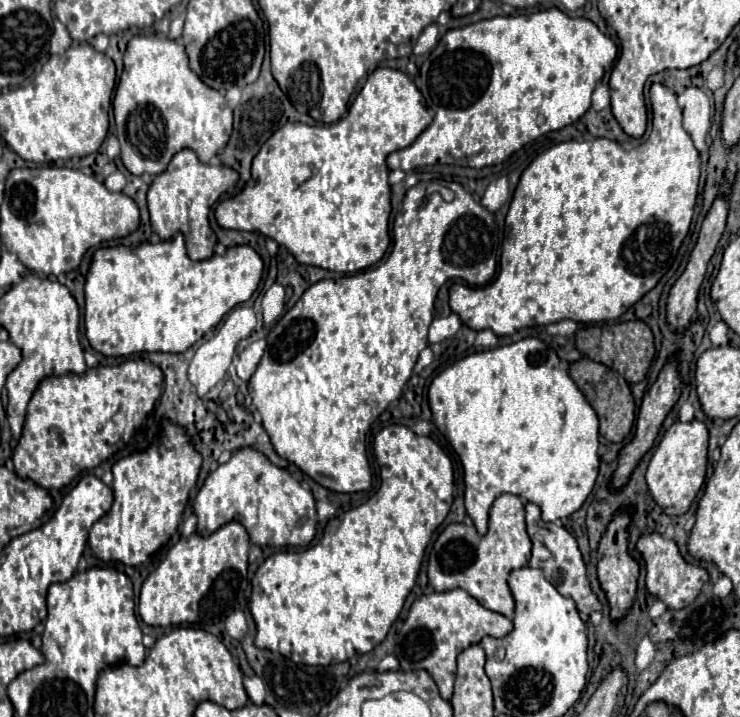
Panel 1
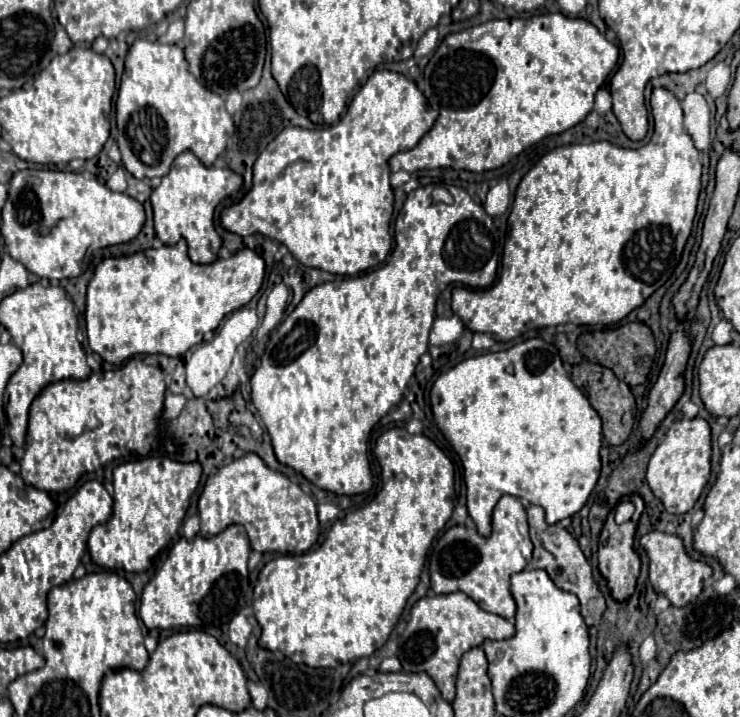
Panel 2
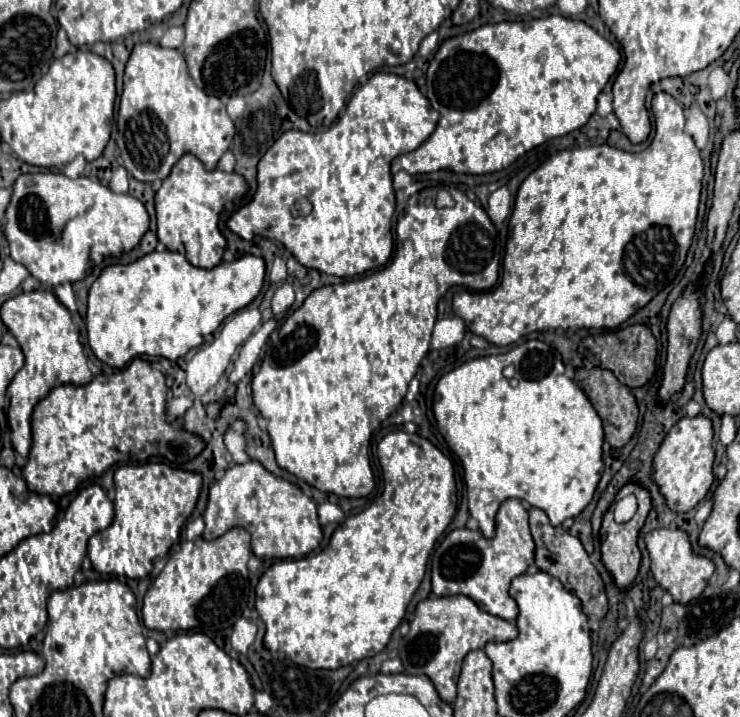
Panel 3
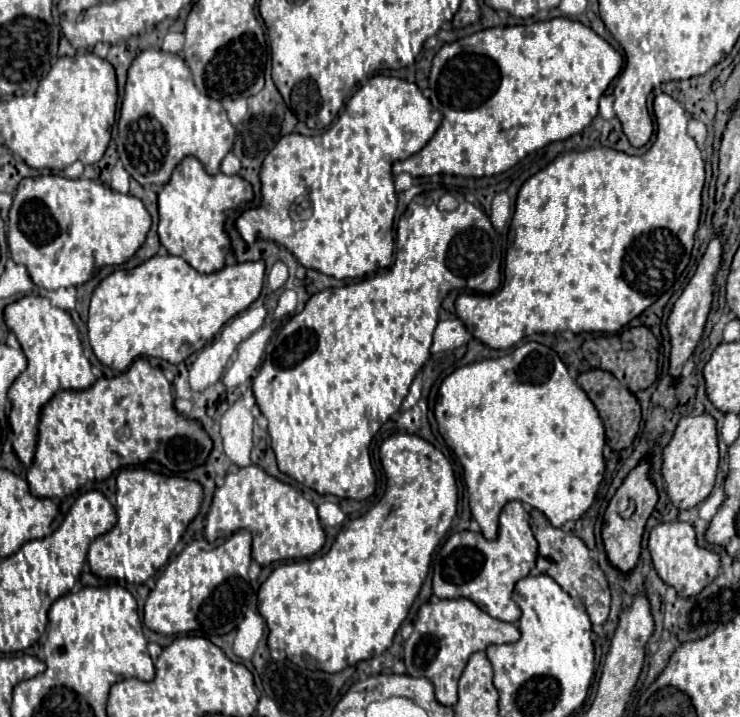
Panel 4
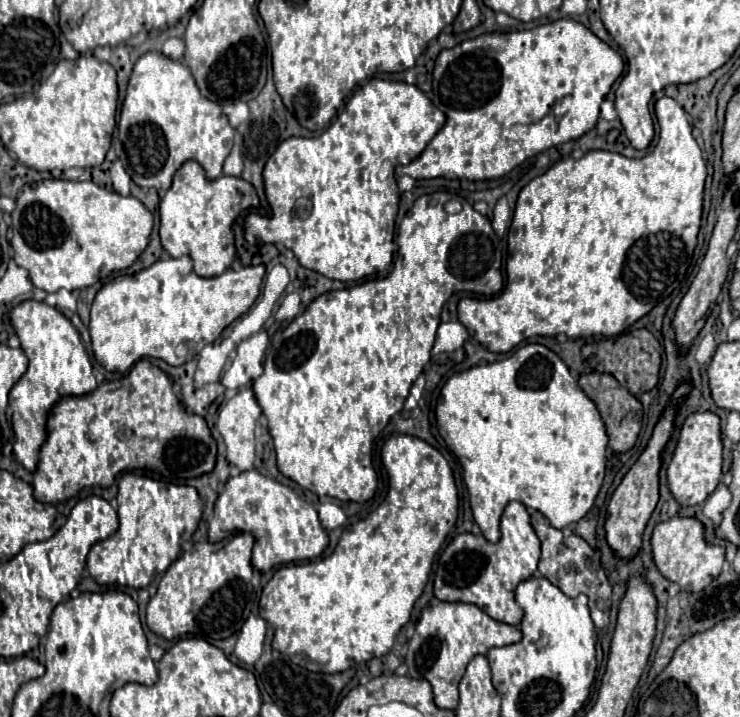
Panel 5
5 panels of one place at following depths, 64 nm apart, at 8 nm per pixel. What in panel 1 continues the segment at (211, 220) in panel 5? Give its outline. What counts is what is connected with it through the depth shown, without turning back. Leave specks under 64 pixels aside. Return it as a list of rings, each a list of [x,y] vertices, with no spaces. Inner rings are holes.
[[[188,148],[180,150],[170,160],[168,168],[162,174],[158,174],[148,188],[148,212],[150,212],[152,230],[162,240],[170,240],[174,238],[176,232],[182,232],[184,240],[188,242],[186,246],[188,256],[192,260],[210,258],[214,254],[216,236],[210,228],[208,212],[218,202],[218,198],[236,182],[238,182],[238,174],[232,168],[224,164],[220,166],[202,164],[192,150]]]

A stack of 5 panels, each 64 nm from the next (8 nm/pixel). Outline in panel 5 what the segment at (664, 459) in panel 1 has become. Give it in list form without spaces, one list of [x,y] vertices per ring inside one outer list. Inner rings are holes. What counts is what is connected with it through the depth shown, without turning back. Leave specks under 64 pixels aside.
[[[712,412],[690,414],[682,428],[672,452],[672,460],[666,470],[668,488],[682,508],[702,504],[716,488],[722,476],[722,440],[720,440],[720,418]]]

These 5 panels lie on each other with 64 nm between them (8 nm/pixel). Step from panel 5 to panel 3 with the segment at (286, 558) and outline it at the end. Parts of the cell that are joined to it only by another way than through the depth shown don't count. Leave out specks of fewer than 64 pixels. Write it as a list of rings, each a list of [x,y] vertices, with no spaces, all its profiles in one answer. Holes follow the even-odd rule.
[[[256,460],[228,468],[220,480],[210,484],[208,502],[206,502],[206,510],[204,510],[202,518],[206,524],[202,538],[206,538],[206,540],[214,540],[234,526],[246,528],[252,536],[252,552],[258,558],[300,558],[300,556],[306,556],[308,552],[316,550],[320,540],[322,540],[316,504],[296,484],[274,476]]]

